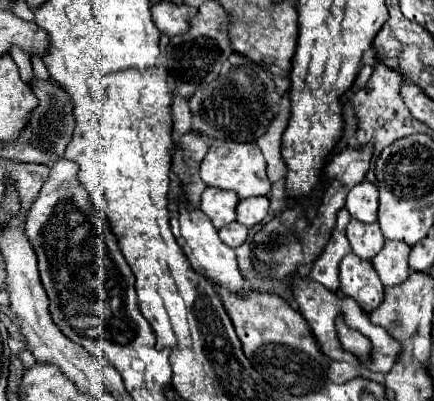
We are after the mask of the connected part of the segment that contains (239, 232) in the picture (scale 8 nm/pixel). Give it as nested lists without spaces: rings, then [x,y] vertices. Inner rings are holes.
[[[229,223],[229,227],[223,227],[223,229],[219,229],[219,237],[221,237],[221,241],[225,243],[225,245],[229,245],[229,247],[239,247],[239,245],[243,245],[245,243],[245,239],[247,239],[247,235],[249,235],[249,229],[247,227],[241,227],[241,223]]]

